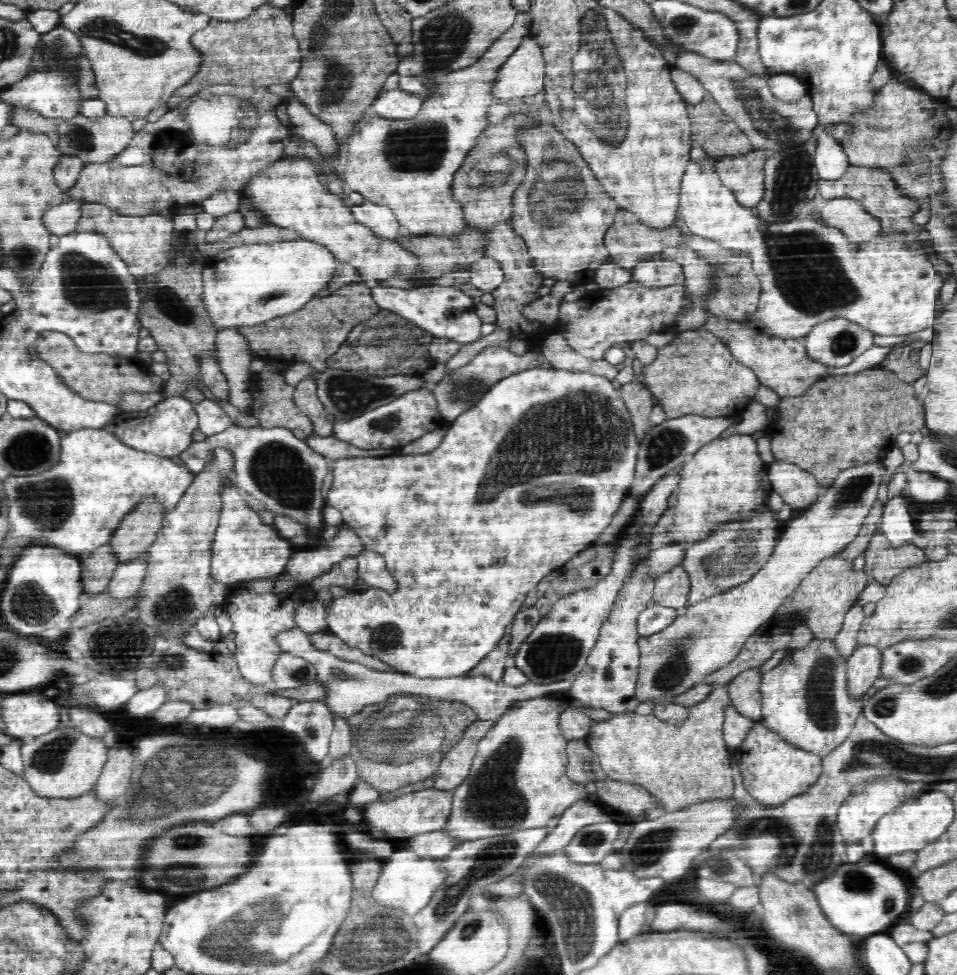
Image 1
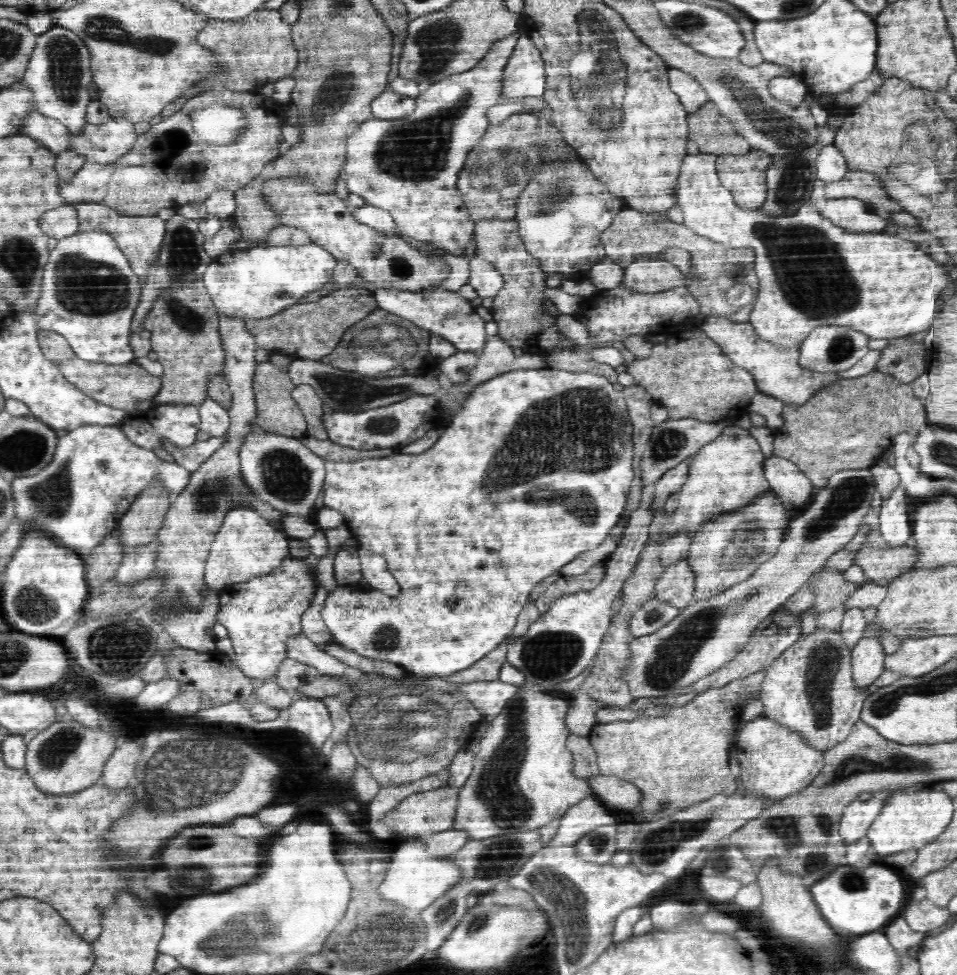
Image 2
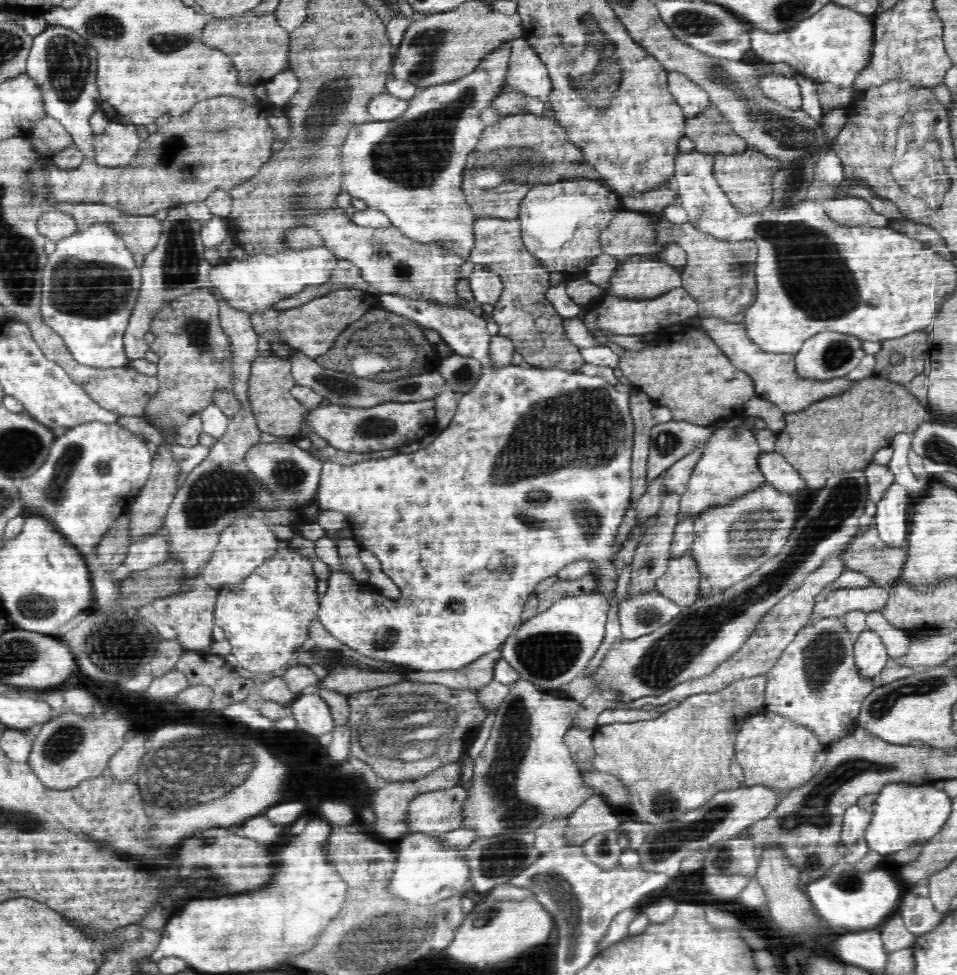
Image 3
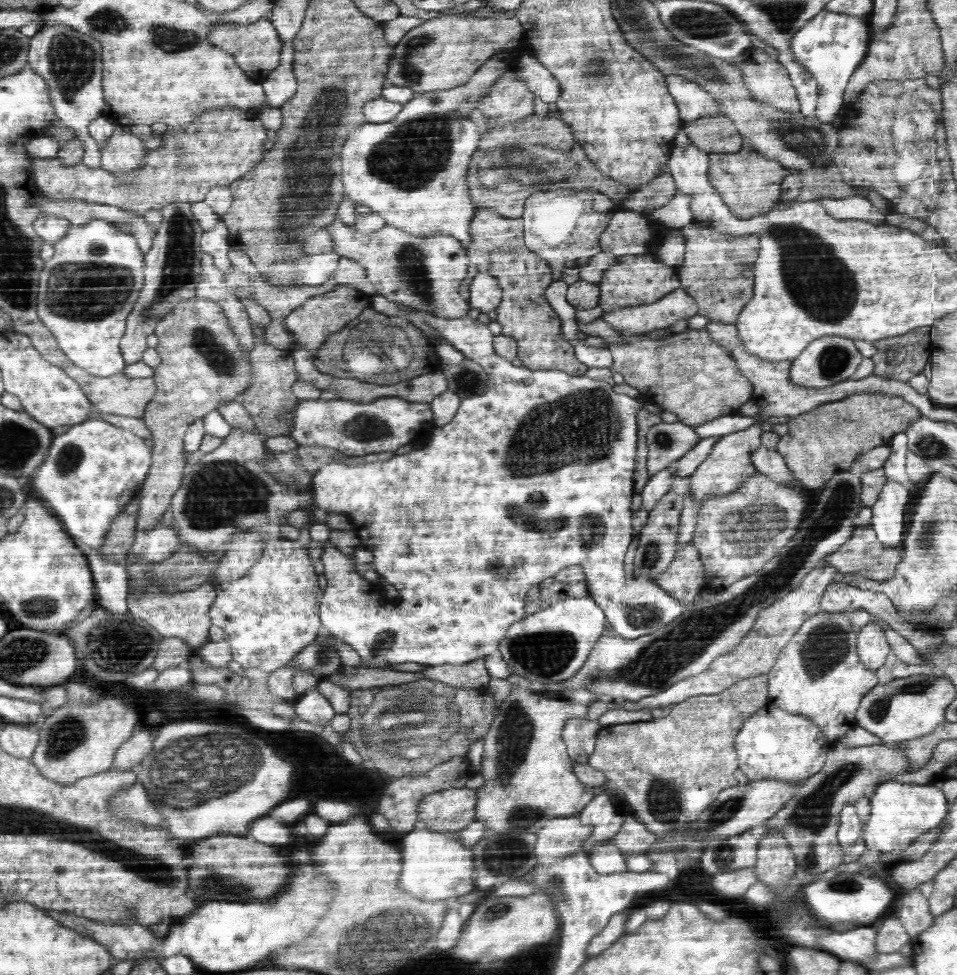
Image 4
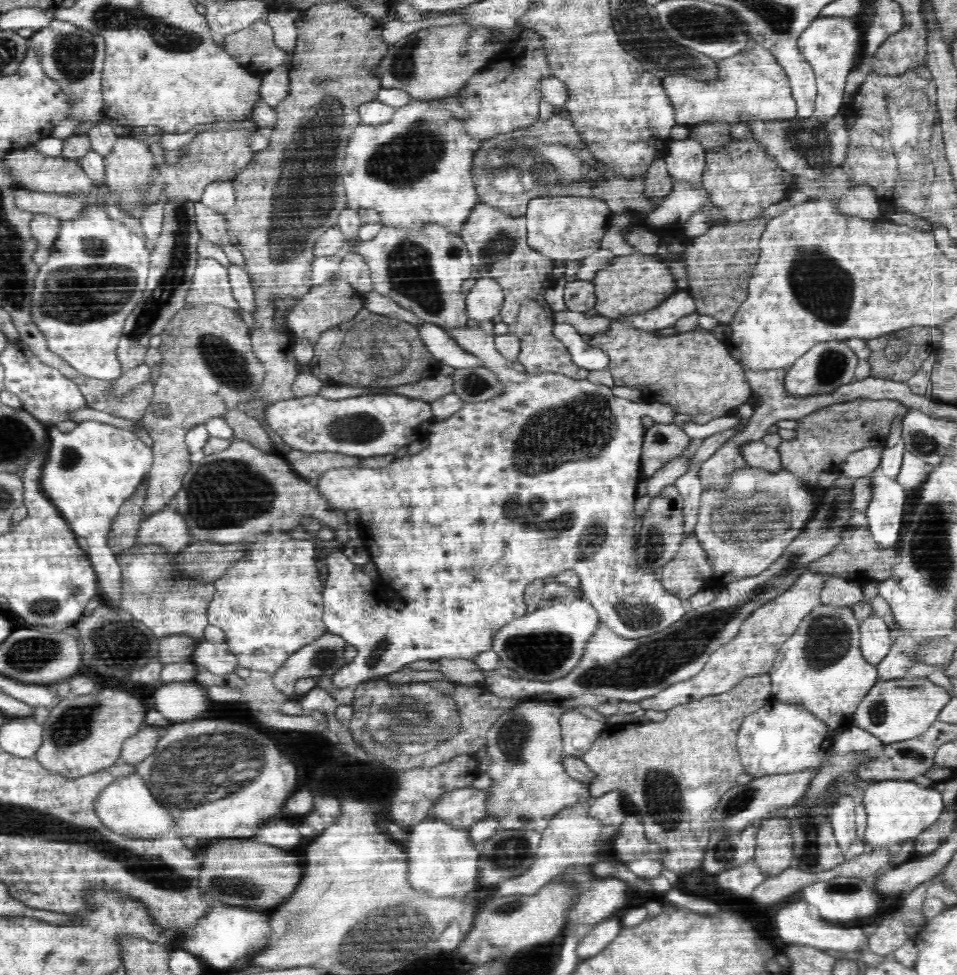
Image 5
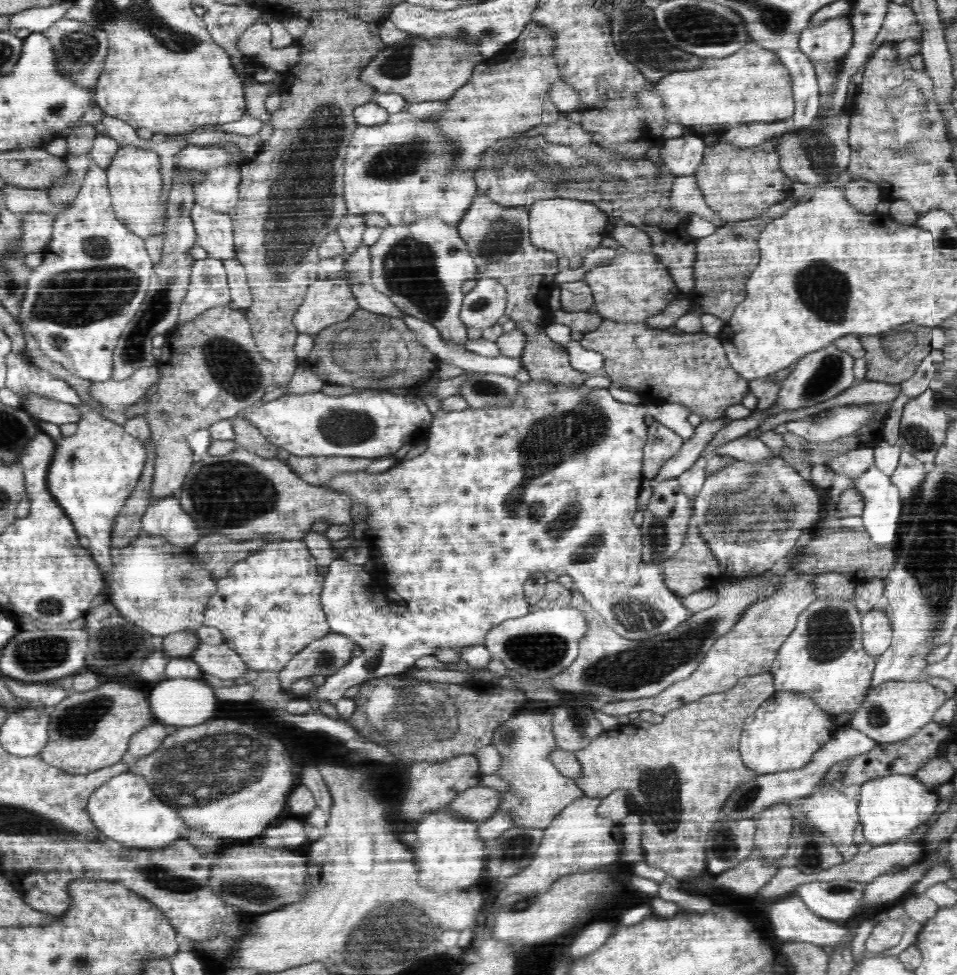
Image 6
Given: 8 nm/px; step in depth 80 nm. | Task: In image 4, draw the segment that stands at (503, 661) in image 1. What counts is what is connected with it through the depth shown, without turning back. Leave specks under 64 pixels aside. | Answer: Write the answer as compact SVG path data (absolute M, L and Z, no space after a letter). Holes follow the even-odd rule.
M483 658L464 664L441 664L420 672L424 679L444 682L454 688L486 689L490 676Z

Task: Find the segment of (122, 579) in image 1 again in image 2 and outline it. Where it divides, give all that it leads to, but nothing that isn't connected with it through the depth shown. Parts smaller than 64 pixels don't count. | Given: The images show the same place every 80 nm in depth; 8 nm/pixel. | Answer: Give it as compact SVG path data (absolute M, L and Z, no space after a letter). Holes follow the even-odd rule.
M156 541L128 550L115 572L116 583L131 585L152 576L158 560L156 550Z

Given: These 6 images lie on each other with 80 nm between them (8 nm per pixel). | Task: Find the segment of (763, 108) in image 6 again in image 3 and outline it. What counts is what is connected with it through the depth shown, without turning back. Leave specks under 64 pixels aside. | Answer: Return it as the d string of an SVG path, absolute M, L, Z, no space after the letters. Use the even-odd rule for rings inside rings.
M670 71L667 74L670 92L674 94L676 102L682 106L686 118L694 118L710 105L709 94L685 74ZM768 74L760 78L761 90L766 98L774 99L792 109L801 108L801 87L794 77L782 74Z

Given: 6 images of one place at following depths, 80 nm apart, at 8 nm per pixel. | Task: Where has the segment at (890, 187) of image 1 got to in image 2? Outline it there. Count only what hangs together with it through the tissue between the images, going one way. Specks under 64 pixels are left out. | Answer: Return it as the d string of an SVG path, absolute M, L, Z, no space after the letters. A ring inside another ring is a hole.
M850 170L842 180L825 183L825 196L862 200L874 213L886 219L888 224L894 222L888 217L890 213L903 211L901 206L886 194L883 182L878 180L875 174L863 170Z

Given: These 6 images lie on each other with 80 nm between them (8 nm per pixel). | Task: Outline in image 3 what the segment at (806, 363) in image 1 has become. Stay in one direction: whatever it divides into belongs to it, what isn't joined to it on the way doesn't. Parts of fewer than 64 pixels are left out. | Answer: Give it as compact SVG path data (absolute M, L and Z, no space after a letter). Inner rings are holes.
M708 317L701 319L701 328L733 363L733 366L746 372L753 379L757 397L776 405L784 414L805 410L816 400L824 399L828 395L838 395L851 384L847 377L836 378L832 381L800 379L796 373L794 355L760 351L748 338L743 323L732 323L722 317Z

